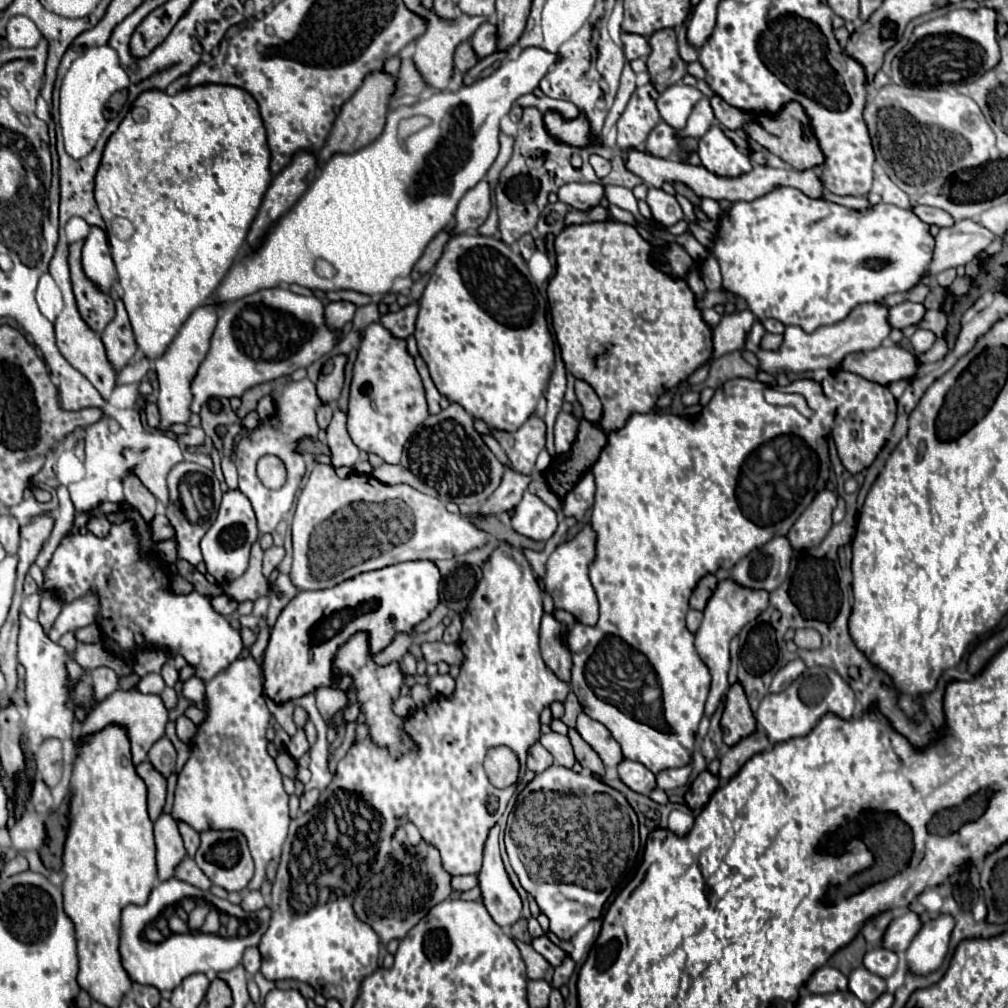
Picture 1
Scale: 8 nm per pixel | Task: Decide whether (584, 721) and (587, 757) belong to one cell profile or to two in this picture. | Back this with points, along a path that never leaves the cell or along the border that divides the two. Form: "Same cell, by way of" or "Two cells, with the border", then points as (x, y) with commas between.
Two cells, with the border (575, 728), (584, 738), (584, 741), (598, 753), (607, 770)

